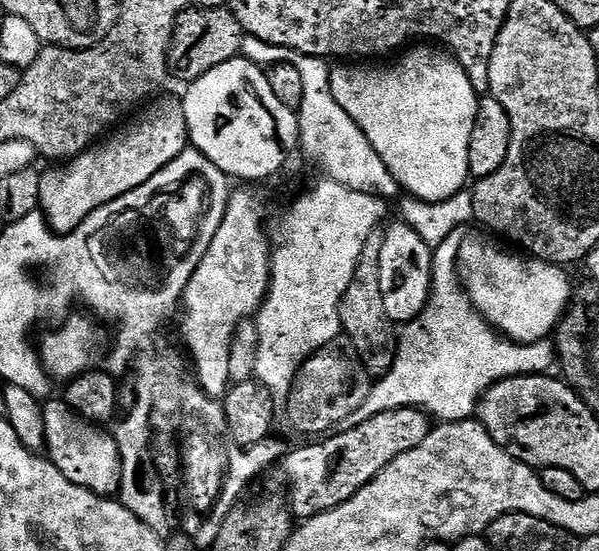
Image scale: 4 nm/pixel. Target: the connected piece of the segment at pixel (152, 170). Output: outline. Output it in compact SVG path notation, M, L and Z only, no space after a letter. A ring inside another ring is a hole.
M160 99L150 102L144 108L146 111L142 113L138 123L126 122L124 126L114 130L108 137L102 138L82 155L75 156L64 165L50 166L53 167L50 171L47 169L41 171L39 181L41 206L39 209L45 214L45 220L49 222L49 227L55 234L71 234L95 209L107 205L121 194L131 193L133 189L150 180L155 173L166 167L171 161L175 161L175 157L179 157L181 151L186 150L189 143L189 130L185 120L184 106L178 100L176 103L173 99Z

